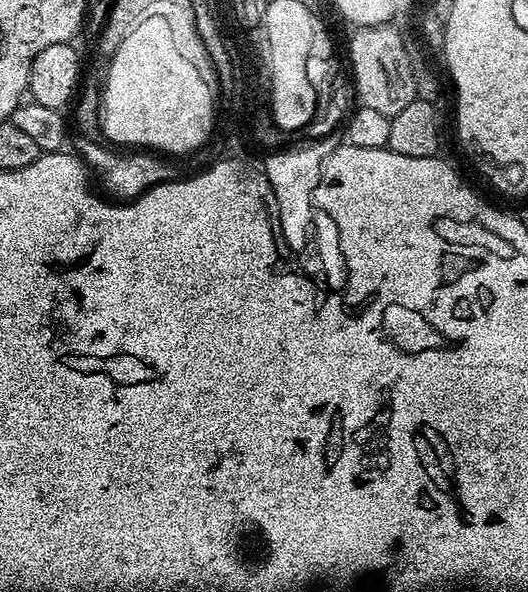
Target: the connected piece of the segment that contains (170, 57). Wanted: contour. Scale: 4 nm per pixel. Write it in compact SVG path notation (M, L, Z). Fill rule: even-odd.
M149 16L147 22L139 22L127 38L112 53L109 77L103 80L101 97L101 130L109 142L118 140L121 144L142 144L145 150L196 153L199 142L203 141L205 128L201 125L201 84L205 76L183 58L175 42L173 25L162 16Z

